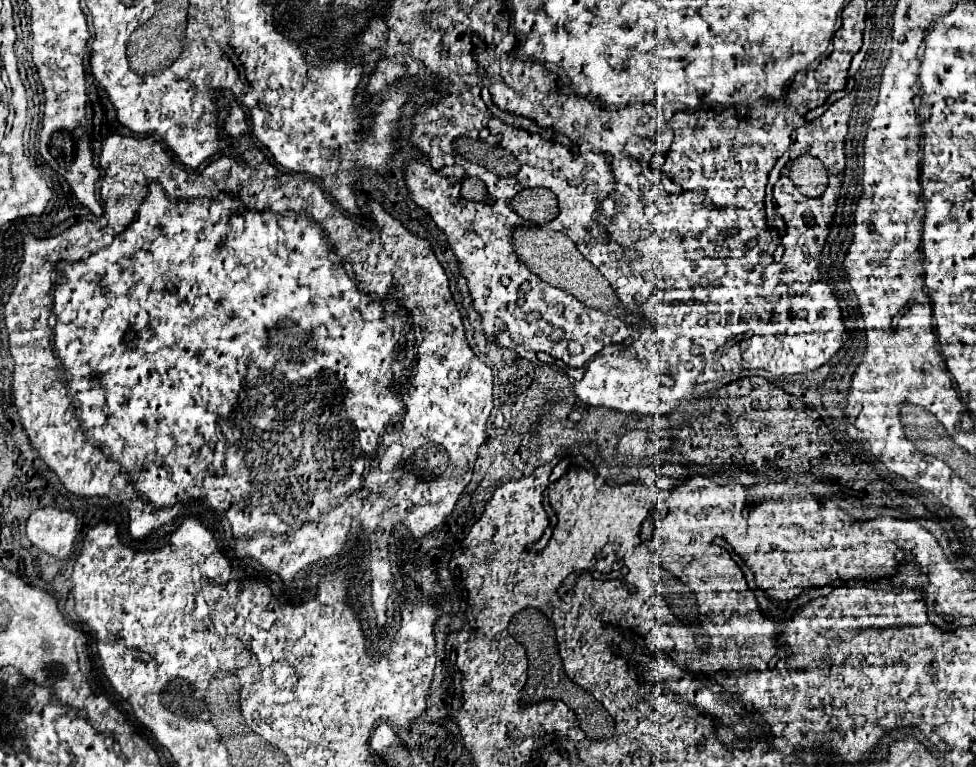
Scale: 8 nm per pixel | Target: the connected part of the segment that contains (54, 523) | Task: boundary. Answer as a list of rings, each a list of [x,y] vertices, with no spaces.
[[[39,508],[27,520],[27,538],[39,550],[65,560],[77,536],[77,518],[67,510]]]

